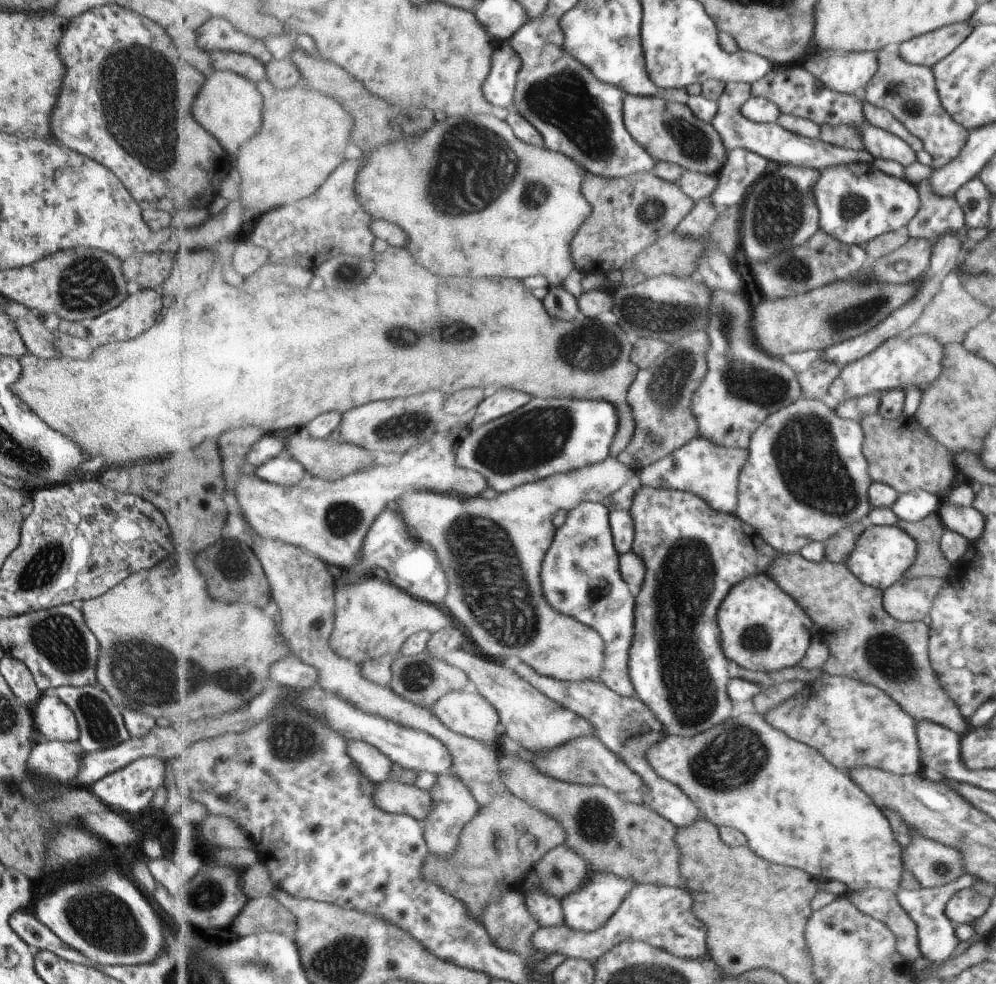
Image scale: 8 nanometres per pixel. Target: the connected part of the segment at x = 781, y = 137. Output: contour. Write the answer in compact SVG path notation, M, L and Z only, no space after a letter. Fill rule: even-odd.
M726 82L725 89L718 99L718 112L712 125L724 140L725 148L731 152L737 148L747 148L756 154L779 165L796 165L823 171L833 166L849 166L849 164L872 165L872 157L862 150L849 150L841 146L833 146L818 139L811 139L790 132L778 123L757 123L744 116L742 109L752 95L753 86L745 82Z

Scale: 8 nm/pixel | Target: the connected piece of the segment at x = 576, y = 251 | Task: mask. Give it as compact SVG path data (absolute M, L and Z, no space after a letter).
M653 171L622 179L609 179L609 176L595 176L587 172L583 192L592 205L592 216L589 216L585 228L577 232L577 240L573 240L572 244L575 268L583 274L629 270L630 264L641 256L641 252L645 252L644 249L657 244L661 237L677 232L681 220L687 218L696 202L685 194L681 186L663 180Z

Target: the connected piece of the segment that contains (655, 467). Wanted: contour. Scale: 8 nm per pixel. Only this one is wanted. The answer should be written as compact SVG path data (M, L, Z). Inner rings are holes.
M699 436L699 438L691 440L689 444L685 444L685 447L677 450L677 452L673 452L672 456L667 456L648 467L638 469L636 477L643 486L651 486L651 488L657 490L663 488L663 490L691 492L691 494L697 494L697 496L703 498L707 504L711 505L713 510L736 515L737 508L739 508L741 472L743 472L748 460L749 452L745 448L721 448L721 446L715 446L715 444L709 442L707 438Z

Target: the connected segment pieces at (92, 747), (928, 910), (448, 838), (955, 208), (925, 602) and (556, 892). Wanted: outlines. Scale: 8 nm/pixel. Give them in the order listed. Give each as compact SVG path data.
M97 684L79 687L57 686L57 688L47 688L42 695L53 695L55 698L59 698L71 710L77 724L78 738L76 742L82 751L96 752L129 740L120 710L117 709L111 698Z
M964 874L959 876L957 880L949 882L949 884L945 884L945 886L939 886L938 888L920 888L918 890L902 890L899 888L896 890L899 904L916 925L916 934L919 938L921 958L923 958L923 960L927 960L929 963L940 962L951 955L959 942L956 940L954 932L955 925L943 914L945 902L949 900L957 890L968 888L979 882L980 880L977 880L975 876Z
M455 776L437 777L437 783L430 791L433 808L429 810L429 816L423 821L423 838L427 842L430 854L451 854L458 848L458 840L462 834L462 829L471 822L480 806L478 802L473 802L475 798L471 796L471 792L467 790L467 786L461 780L457 780Z
M927 179L919 180L912 186L920 194L920 210L905 227L908 237L925 238L933 246L939 236L957 234L964 242L961 246L964 246L962 252L965 252L969 242L965 234L964 214L954 197L935 196Z
M901 576L899 582L883 592L884 612L903 623L926 621L937 592L947 581L947 577L941 580L936 577Z
M557 846L535 867L539 890L552 894L560 901L581 890L587 882L590 868L587 861L569 846Z

